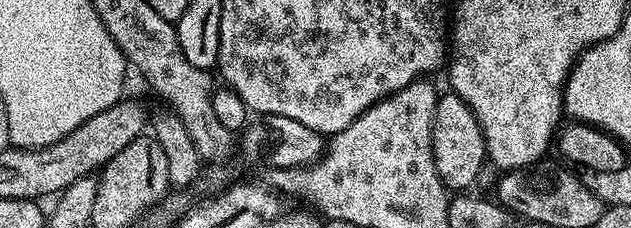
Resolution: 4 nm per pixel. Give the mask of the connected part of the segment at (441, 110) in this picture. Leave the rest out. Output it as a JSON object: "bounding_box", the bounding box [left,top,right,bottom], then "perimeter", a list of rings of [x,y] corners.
{"bounding_box":[432,92,488,192],"perimeter":[[[445,92],[439,95],[436,103],[436,127],[432,133],[434,160],[438,168],[438,176],[452,192],[464,192],[480,178],[486,167],[488,149],[482,136],[482,128],[474,116],[474,112],[458,95]]]}

